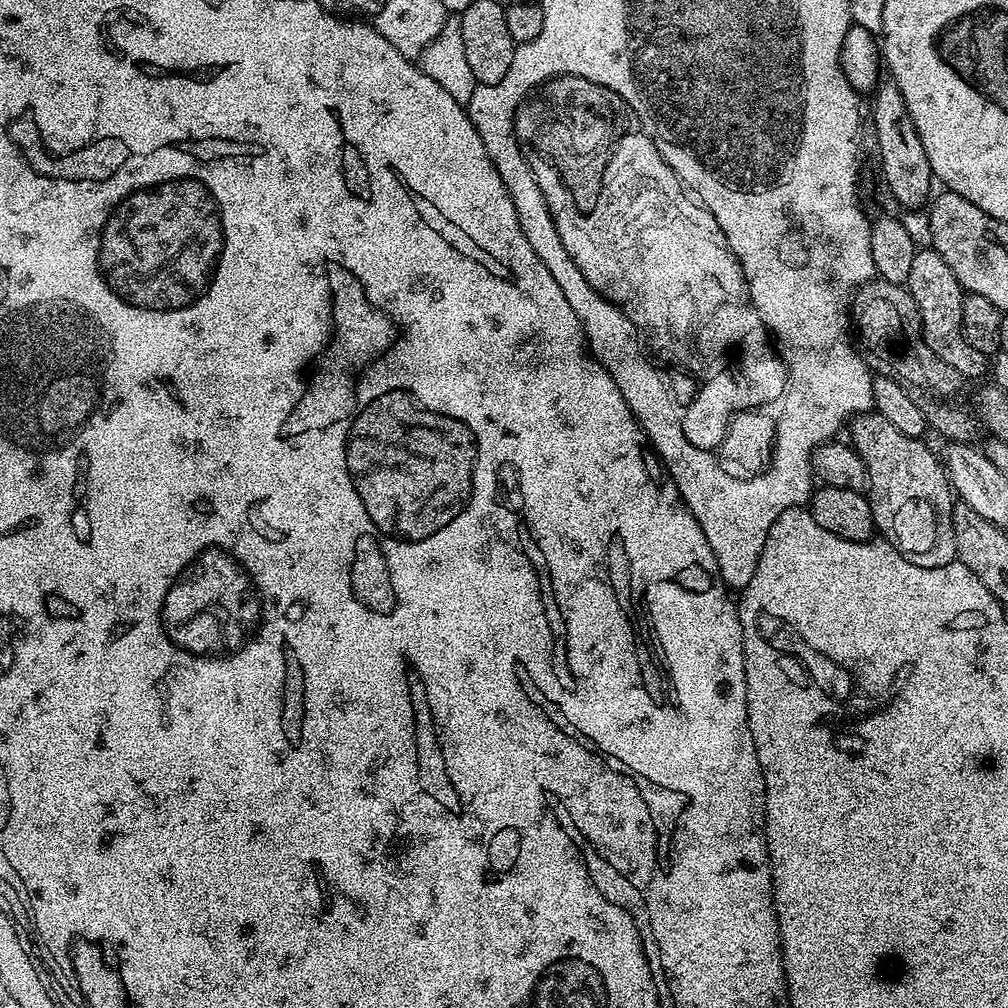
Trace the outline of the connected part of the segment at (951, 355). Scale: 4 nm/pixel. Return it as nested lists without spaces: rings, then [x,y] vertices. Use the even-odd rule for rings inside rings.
[[[931,250],[917,251],[914,263],[910,265],[910,278],[907,282],[908,293],[914,298],[914,306],[918,306],[920,315],[920,331],[926,346],[946,362],[946,366],[954,366],[965,381],[972,382],[990,368],[989,357],[982,355],[970,342],[966,342],[962,330],[962,302],[965,298],[964,288],[954,278],[954,270],[942,262],[937,252]]]

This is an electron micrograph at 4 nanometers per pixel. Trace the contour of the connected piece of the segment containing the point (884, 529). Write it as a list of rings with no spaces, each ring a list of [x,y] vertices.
[[[875,410],[851,417],[851,428],[850,443],[866,466],[866,495],[875,531],[898,551],[903,552],[905,558],[914,562],[914,566],[933,568],[953,563],[956,560],[952,521],[954,493],[951,484],[948,483],[948,473],[944,470],[941,457],[926,450],[920,438],[902,434],[902,430],[896,429],[891,422],[886,422],[886,418]]]

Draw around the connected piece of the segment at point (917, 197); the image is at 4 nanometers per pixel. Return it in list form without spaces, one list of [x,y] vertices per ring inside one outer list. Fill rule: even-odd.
[[[881,82],[876,85],[870,99],[870,128],[876,131],[876,152],[880,155],[880,172],[884,175],[884,184],[904,210],[923,209],[933,195],[934,177],[930,170],[930,158],[926,158],[922,140],[914,130],[910,110],[906,110],[906,98],[902,98],[902,90],[898,90],[896,84]]]

